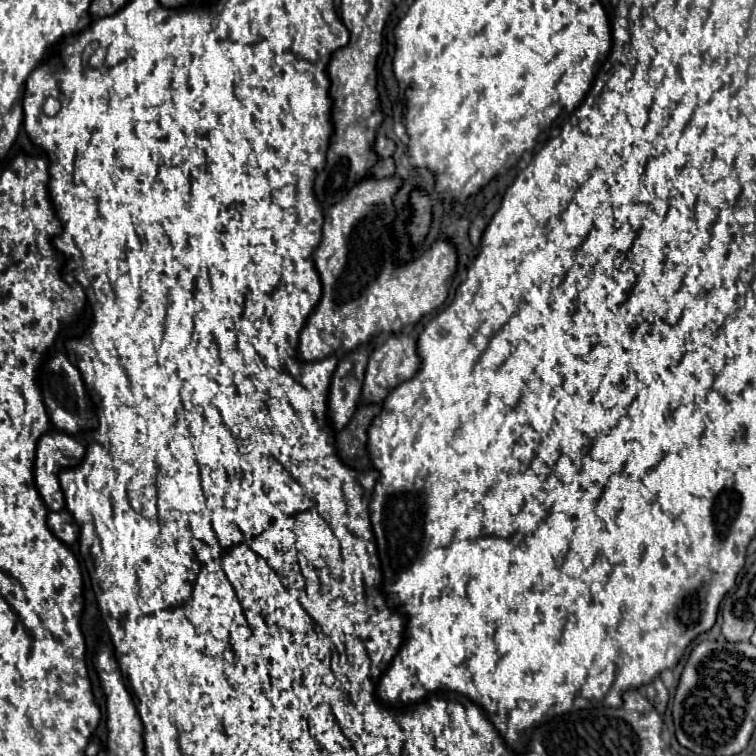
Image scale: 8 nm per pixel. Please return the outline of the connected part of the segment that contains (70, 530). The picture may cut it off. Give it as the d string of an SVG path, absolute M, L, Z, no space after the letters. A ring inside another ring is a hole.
M57 511L57 513L49 513L47 517L47 525L53 531L53 535L57 539L61 539L65 545L71 545L77 541L79 537L79 529L77 523L73 521L73 515L69 511Z

